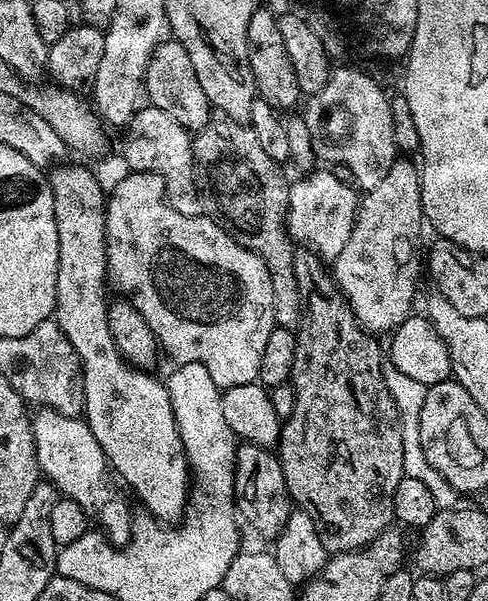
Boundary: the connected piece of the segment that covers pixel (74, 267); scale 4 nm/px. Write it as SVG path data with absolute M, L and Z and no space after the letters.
M56 165L49 174L53 192L53 212L57 220L57 248L59 249L57 252L57 296L55 297L53 321L59 325L59 330L65 336L65 340L73 344L79 357L85 388L82 417L89 424L93 436L97 436L97 444L101 444L110 469L118 477L120 474L124 484L143 501L142 509L146 513L164 524L175 524L182 519L189 501L189 467L181 432L177 428L173 404L169 400L166 385L160 379L158 382L153 378L152 373L130 366L121 356L113 340L113 332L109 332L105 186L103 190L102 184L95 179L93 171L86 170L83 166L67 165Z

